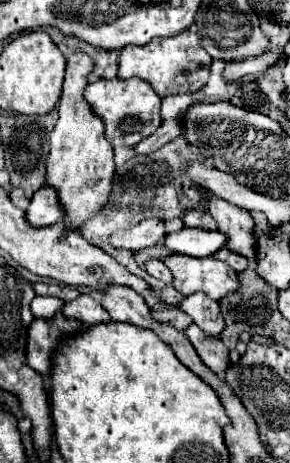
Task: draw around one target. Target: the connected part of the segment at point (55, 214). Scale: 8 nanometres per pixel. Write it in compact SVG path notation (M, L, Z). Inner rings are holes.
M48 184L42 186L30 200L26 216L32 226L52 226L64 220L64 210L60 210L60 202L56 202L56 190Z

